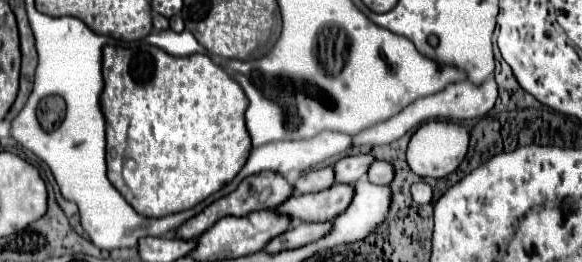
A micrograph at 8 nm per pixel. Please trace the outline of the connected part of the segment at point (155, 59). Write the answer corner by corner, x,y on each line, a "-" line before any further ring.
140,44
136,48
106,46
102,74
108,180
138,214
160,218
194,208
210,194
232,182
246,164
252,150
244,122
248,98
242,86
206,54
176,58
148,44

